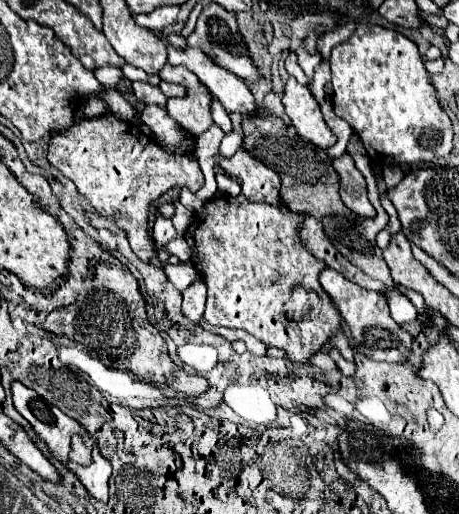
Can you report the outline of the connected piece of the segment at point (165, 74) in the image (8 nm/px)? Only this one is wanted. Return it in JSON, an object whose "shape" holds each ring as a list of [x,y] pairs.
{"shape":[[[167,64],[159,72],[161,80],[181,84],[185,86],[187,94],[183,98],[169,98],[167,110],[173,120],[177,120],[187,132],[193,132],[193,136],[201,136],[211,126],[211,114],[209,114],[209,92],[205,84],[199,82],[199,78],[181,66]]]}

